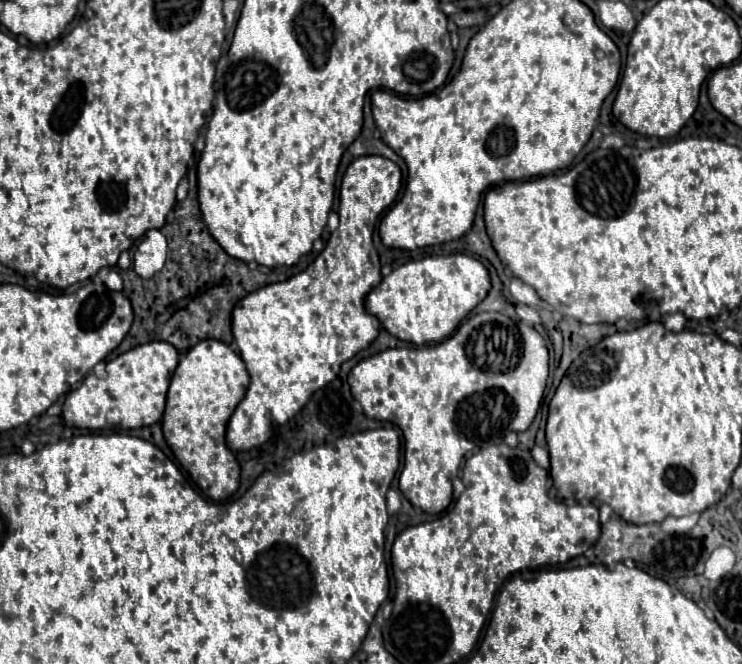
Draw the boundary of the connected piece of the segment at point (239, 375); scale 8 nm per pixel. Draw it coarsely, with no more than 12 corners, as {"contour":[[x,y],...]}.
{"contour":[[232,348],[180,358],[162,432],[214,502],[240,486],[226,424],[250,384]]}

